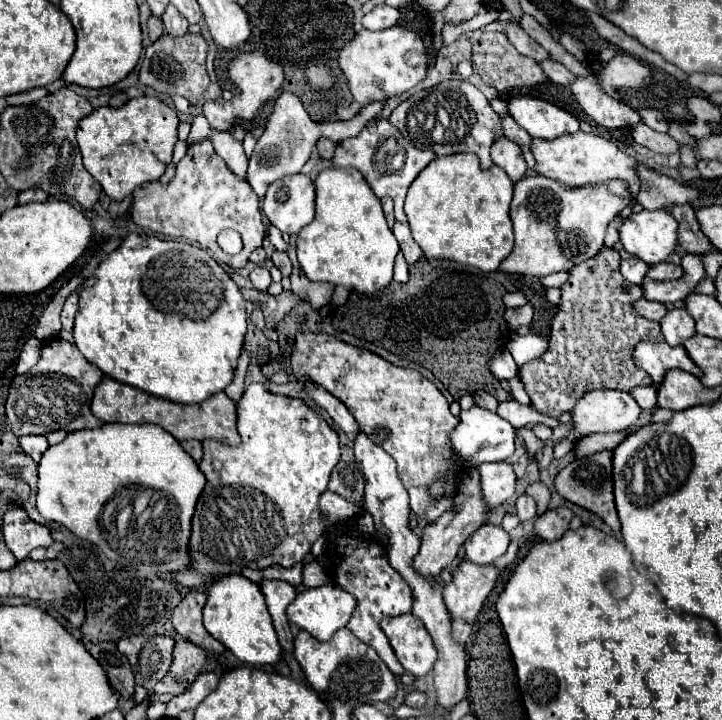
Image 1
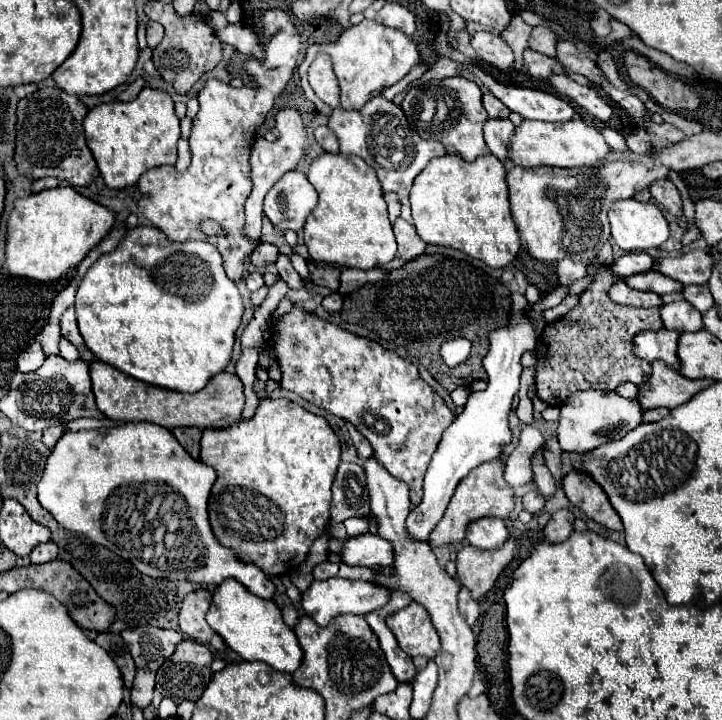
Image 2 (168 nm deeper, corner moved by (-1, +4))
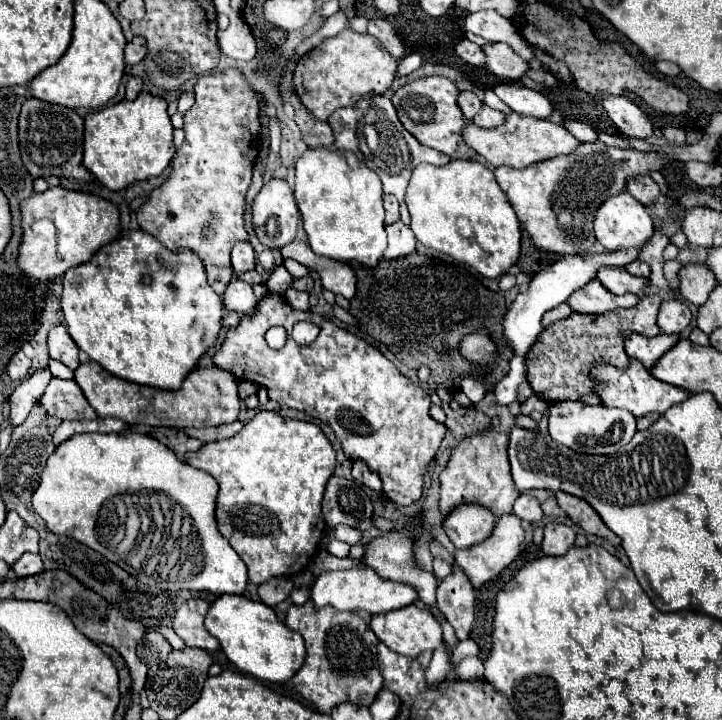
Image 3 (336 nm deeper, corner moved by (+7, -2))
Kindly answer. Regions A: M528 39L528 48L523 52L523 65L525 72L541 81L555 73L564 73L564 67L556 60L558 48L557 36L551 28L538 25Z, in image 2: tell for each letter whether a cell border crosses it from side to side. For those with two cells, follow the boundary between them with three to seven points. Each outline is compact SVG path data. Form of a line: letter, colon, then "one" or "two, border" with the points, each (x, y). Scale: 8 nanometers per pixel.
A: two, border (528, 48), (530, 47), (545, 55), (555, 57)

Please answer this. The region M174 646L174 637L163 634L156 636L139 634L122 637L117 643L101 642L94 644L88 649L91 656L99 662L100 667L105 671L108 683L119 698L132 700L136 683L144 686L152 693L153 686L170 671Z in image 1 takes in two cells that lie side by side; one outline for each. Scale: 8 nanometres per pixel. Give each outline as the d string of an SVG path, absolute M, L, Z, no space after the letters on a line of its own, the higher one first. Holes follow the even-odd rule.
M159 634L156 636L134 635L130 637L122 637L117 642L118 651L128 660L132 670L134 671L135 683L144 686L150 693L153 686L162 680L170 671L173 661L173 649L175 646L174 637Z
M101 642L88 649L105 671L108 683L119 698L132 700L136 684L134 671L128 660L118 651L117 643Z

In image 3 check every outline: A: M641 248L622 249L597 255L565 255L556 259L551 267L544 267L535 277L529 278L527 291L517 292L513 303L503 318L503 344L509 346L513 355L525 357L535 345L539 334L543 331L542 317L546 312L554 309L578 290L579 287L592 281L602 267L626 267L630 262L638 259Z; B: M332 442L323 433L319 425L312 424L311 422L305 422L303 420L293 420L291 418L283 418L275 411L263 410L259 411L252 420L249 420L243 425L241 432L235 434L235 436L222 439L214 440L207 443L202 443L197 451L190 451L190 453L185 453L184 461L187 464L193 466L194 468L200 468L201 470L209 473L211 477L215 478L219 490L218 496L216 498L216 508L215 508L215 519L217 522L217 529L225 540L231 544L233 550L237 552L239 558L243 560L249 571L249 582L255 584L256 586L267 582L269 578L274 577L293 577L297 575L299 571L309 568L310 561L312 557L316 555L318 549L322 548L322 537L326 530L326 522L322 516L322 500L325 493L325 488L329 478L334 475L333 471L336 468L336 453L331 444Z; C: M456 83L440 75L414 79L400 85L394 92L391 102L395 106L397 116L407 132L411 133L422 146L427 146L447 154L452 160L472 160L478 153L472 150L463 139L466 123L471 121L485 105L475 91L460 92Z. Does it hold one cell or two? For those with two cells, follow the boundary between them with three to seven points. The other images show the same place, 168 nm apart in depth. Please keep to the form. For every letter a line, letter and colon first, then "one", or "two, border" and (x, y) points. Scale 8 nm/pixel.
A: one
B: one
C: two, border (460, 92), (457, 97), (458, 108), (467, 121)

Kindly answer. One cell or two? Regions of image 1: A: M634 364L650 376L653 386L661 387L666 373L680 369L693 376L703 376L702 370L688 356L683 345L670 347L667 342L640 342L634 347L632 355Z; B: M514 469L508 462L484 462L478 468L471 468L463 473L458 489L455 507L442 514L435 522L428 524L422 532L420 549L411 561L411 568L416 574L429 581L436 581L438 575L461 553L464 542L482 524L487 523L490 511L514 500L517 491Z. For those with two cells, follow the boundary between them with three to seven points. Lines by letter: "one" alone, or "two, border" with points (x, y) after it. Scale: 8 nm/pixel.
A: one
B: two, border (477, 468), (479, 494), (482, 504), (489, 512)

